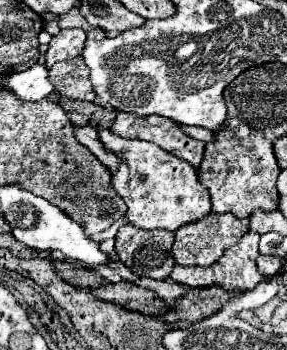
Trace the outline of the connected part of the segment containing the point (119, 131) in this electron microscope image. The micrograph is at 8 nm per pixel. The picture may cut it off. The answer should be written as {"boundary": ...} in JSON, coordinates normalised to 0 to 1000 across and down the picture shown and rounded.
{"boundary":[[[408,320],[408,337],[387,360],[387,377],[429,394],[477,394],[477,400],[519,400],[561,417],[575,434],[596,434],[603,446],[659,463],[679,486],[693,480],[693,463],[707,457],[714,406],[672,400],[652,383],[638,383],[617,360],[617,349],[582,343],[568,331],[477,331],[449,320]]]}

